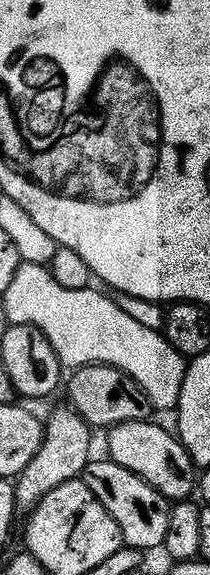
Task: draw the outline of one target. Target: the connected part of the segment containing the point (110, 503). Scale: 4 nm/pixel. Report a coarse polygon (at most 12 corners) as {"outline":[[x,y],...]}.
{"outline":[[106,457],[81,478],[126,546],[150,553],[169,529],[169,500]]}

